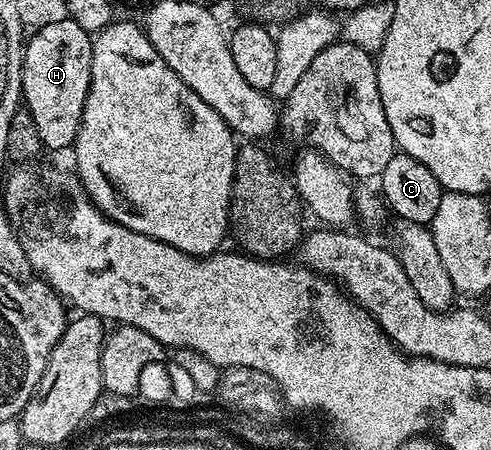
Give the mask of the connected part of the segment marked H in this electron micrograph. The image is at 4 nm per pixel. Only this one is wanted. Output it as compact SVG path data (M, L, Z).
M73 19L36 28L28 36L21 62L21 98L24 110L35 117L42 148L61 151L72 148L83 117L83 105L91 85L93 39Z

